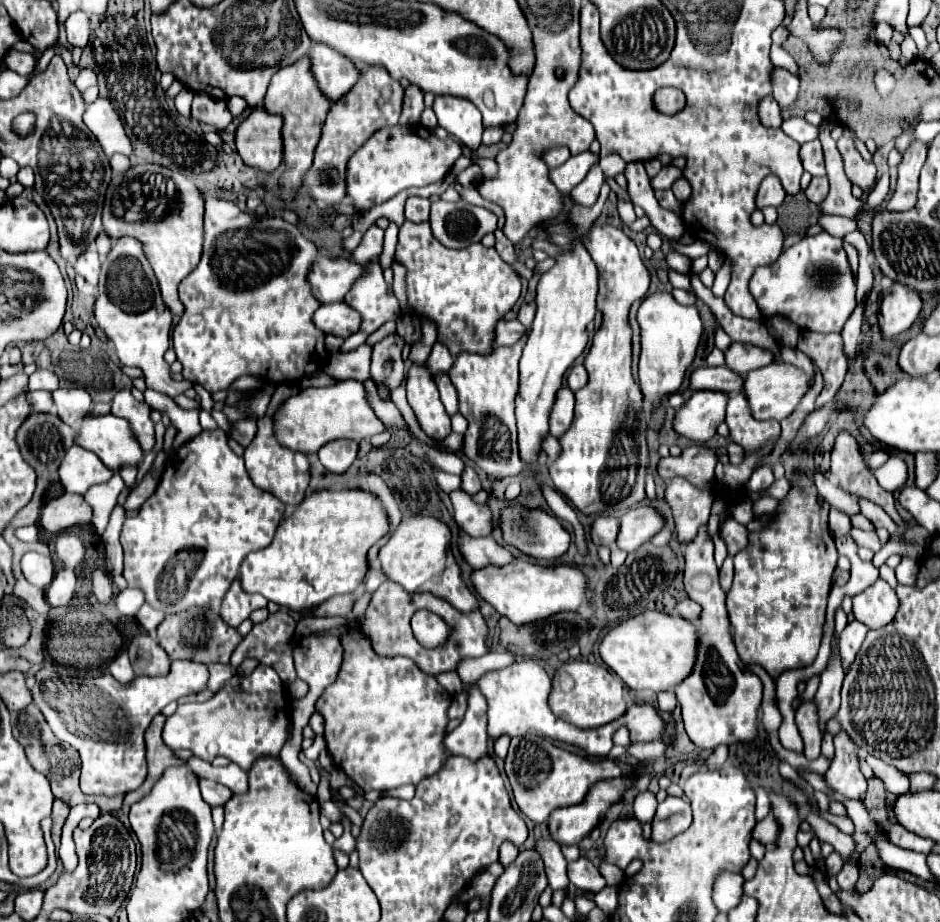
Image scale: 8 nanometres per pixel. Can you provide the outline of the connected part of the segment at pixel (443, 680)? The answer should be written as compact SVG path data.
M451 671L451 673L441 673L441 675L437 675L437 679L439 679L439 683L441 683L451 695L461 693L461 689L463 689L461 679L459 679L459 675L457 675L455 671Z

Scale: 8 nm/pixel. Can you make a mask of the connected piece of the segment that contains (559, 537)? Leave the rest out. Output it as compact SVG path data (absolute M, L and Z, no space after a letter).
M505 507L501 515L503 539L517 547L521 553L531 555L535 559L557 559L569 549L569 533L561 527L559 519L547 515L545 511L527 511L523 507Z

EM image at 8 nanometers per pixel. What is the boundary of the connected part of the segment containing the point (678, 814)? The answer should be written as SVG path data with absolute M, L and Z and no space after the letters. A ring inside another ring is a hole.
M667 797L659 803L655 819L653 819L653 835L651 839L663 843L679 833L683 833L691 825L691 807L681 797Z

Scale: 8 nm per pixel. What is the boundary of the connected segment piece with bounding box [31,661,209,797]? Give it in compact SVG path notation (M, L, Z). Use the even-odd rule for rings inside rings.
M173 661L169 675L165 677L135 677L133 683L121 685L109 673L101 677L71 677L49 673L45 679L39 677L33 683L33 701L43 711L49 727L57 735L57 739L77 747L81 755L81 789L87 795L127 795L139 789L147 777L147 761L145 761L145 739L143 733L149 727L151 719L163 711L165 705L185 697L189 693L205 691L209 679L209 667L205 663L195 661ZM89 699L95 699L95 707L89 707Z

